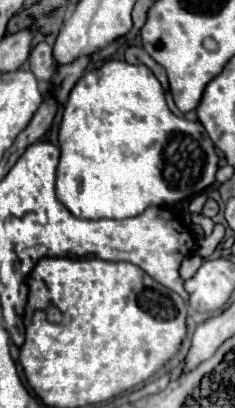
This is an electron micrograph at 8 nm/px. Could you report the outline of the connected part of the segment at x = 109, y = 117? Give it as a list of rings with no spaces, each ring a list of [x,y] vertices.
[[[107,60],[105,66],[101,66],[99,70],[85,72],[81,76],[81,80],[73,86],[73,90],[65,102],[65,108],[63,108],[63,118],[61,118],[61,126],[59,126],[59,148],[61,148],[61,160],[57,166],[57,182],[55,182],[57,200],[61,204],[65,204],[71,214],[75,214],[79,218],[91,218],[91,220],[131,218],[131,216],[139,216],[149,206],[175,204],[175,202],[181,202],[185,198],[193,198],[215,182],[215,172],[219,168],[219,158],[217,158],[215,146],[211,140],[207,140],[207,132],[205,132],[203,124],[201,122],[189,122],[185,118],[175,116],[169,110],[169,106],[165,102],[165,92],[161,88],[159,80],[153,76],[153,72],[145,64],[129,64],[125,60]]]

